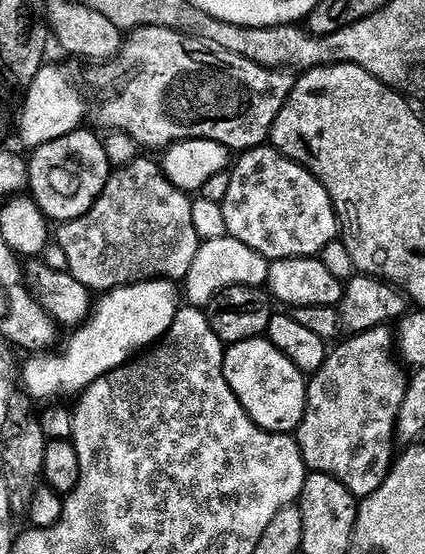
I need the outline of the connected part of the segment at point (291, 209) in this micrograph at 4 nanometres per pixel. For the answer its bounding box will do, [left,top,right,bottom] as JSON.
[221,147,340,262]

